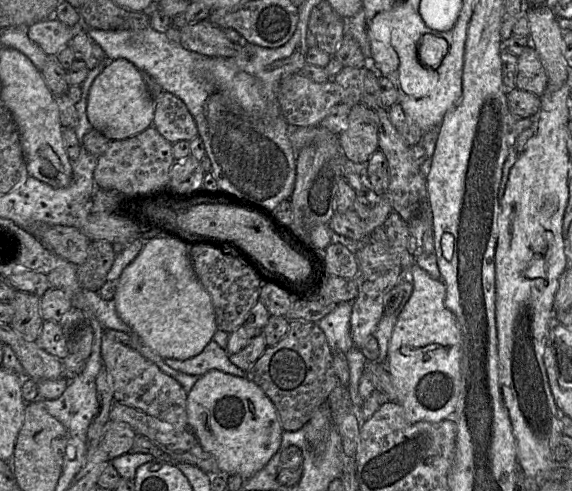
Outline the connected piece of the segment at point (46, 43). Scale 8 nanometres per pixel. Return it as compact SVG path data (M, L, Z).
M54 17L28 27L28 37L47 55L57 55L63 47L71 43L75 32L76 28L71 28Z

